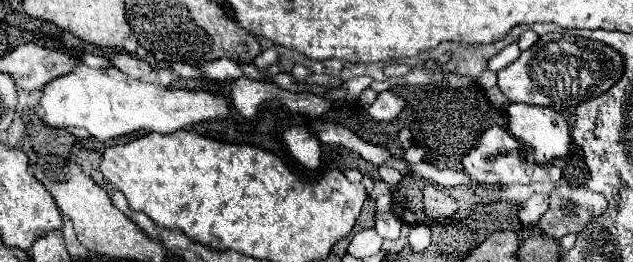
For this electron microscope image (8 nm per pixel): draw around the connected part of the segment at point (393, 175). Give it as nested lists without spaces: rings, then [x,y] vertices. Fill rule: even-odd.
[[[381,165],[378,169],[378,172],[379,177],[389,184],[398,184],[399,181],[402,180],[401,173],[398,170],[391,168],[387,165]]]

